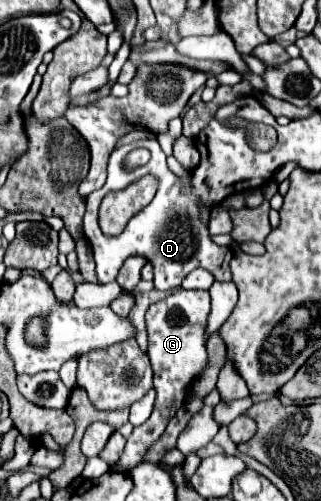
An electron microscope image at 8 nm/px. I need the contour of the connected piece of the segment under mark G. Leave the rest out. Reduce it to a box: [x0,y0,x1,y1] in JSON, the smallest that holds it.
[119,289,211,467]

